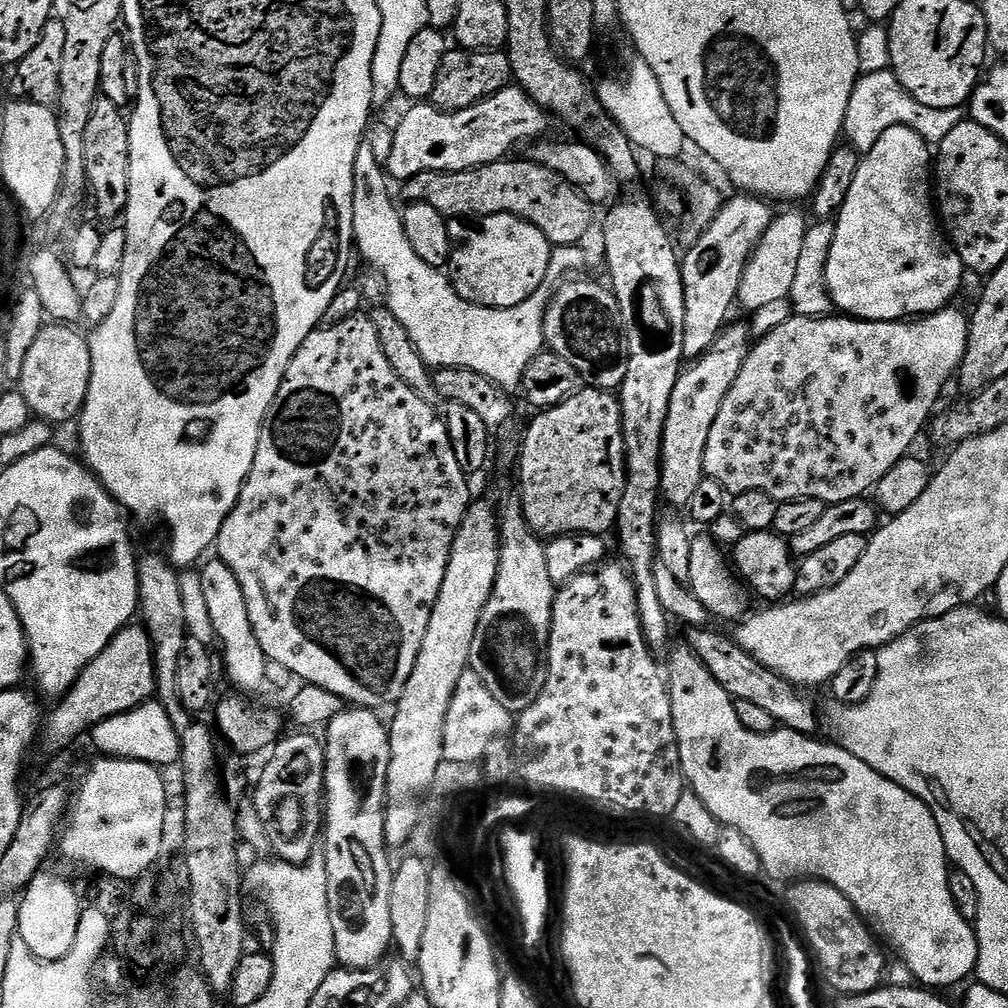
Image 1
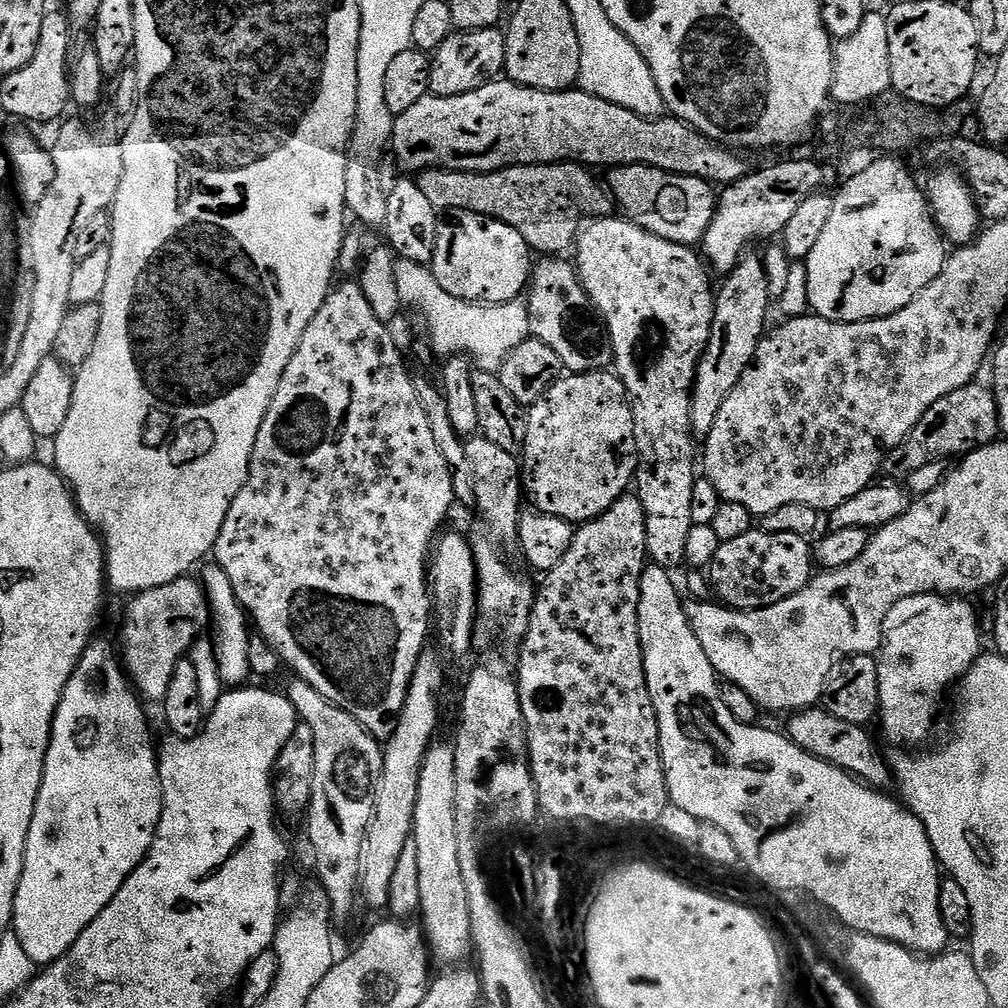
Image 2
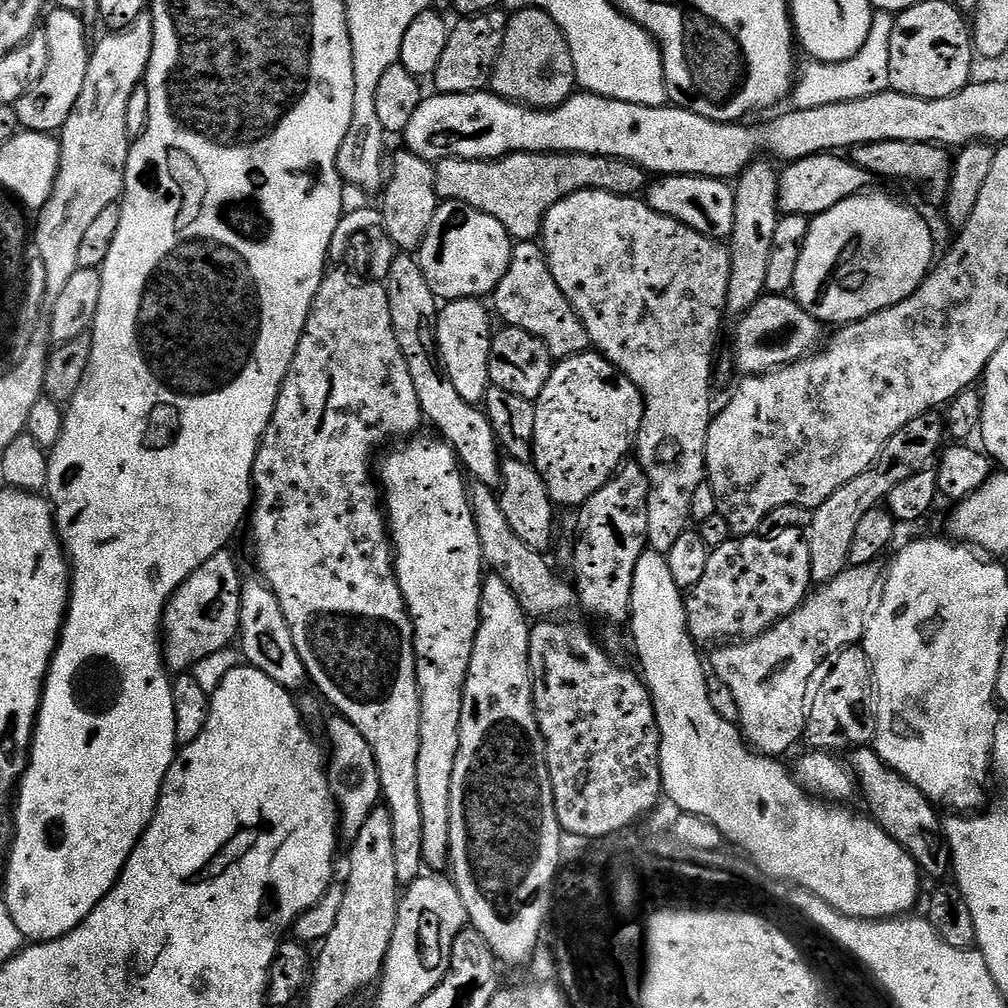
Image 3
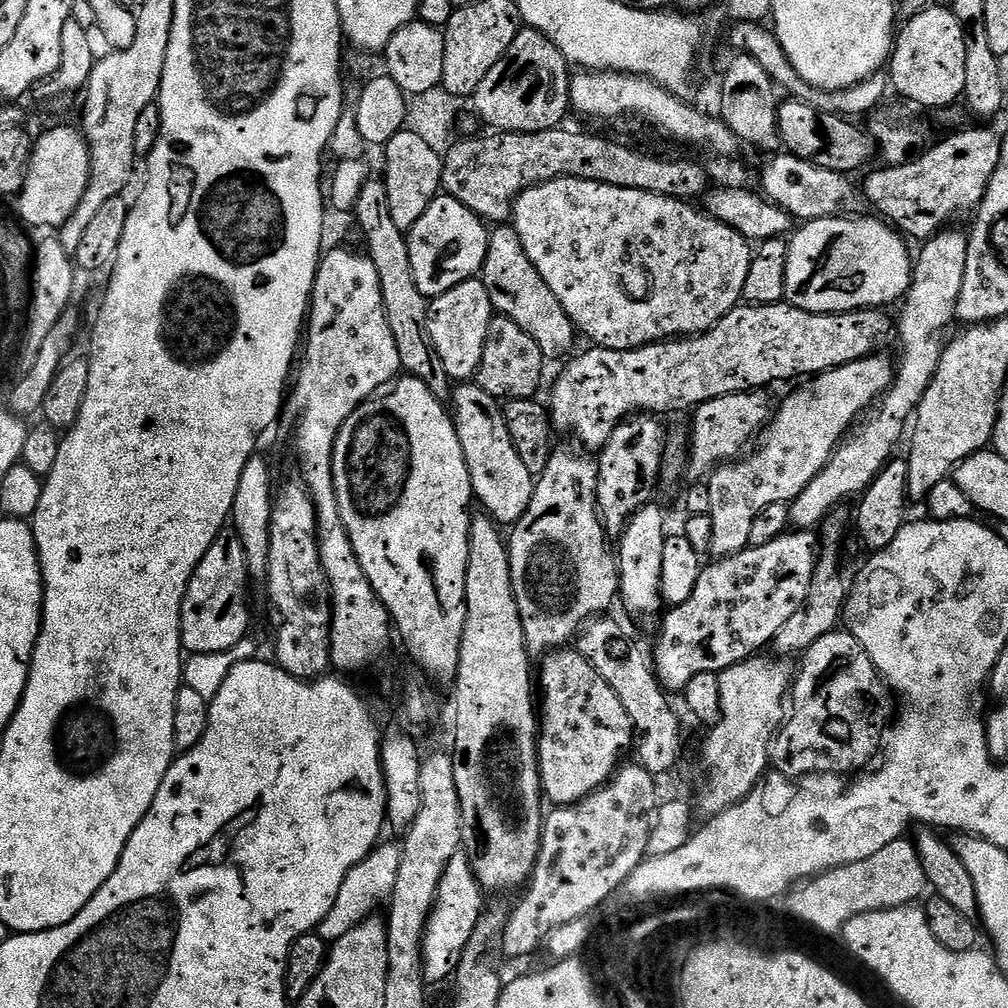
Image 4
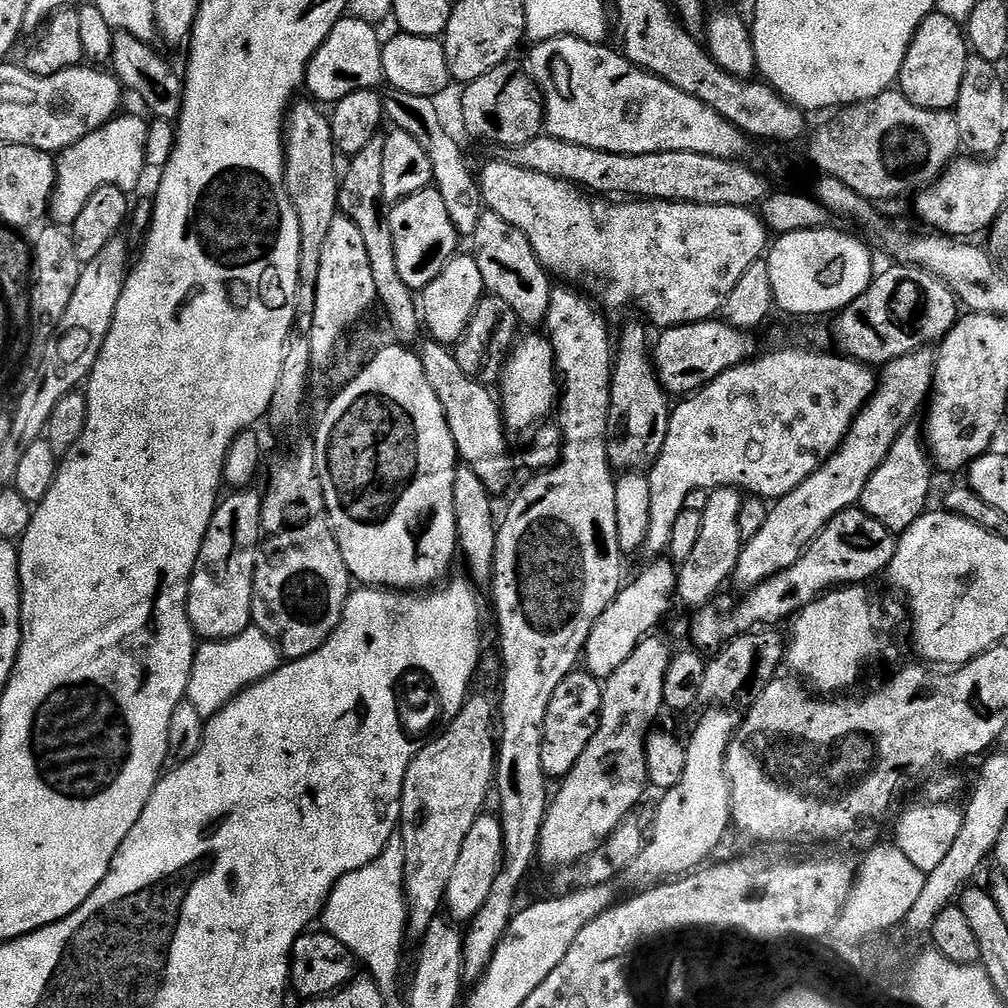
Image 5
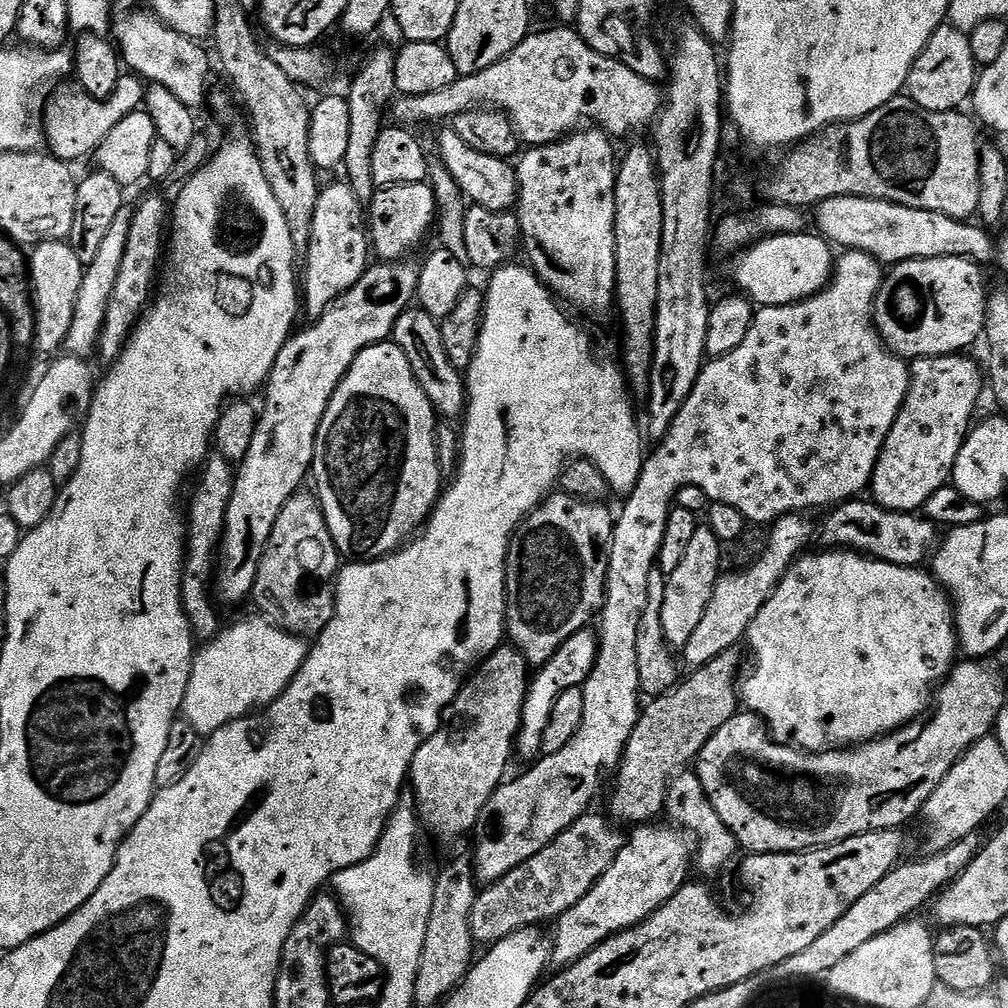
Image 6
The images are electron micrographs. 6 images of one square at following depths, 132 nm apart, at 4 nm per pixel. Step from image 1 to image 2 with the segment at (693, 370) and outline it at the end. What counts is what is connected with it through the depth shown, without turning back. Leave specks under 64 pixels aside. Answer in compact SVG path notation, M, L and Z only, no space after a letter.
M745 254L737 261L732 272L723 277L724 285L719 285L715 293L716 312L712 316L710 338L696 367L696 381L692 383L692 401L690 402L690 422L692 435L703 438L710 434L722 402L730 398L730 390L738 386L738 378L756 353L756 347L766 335L764 319L768 316L768 272L759 255Z

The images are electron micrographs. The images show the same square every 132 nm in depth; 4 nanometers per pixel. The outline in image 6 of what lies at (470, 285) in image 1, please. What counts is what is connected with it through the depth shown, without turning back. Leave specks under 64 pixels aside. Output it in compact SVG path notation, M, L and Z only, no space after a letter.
M406 182L402 186L390 186L377 191L366 208L366 223L370 237L370 248L381 261L403 260L424 240L428 231L433 231L437 221L434 190L425 182Z

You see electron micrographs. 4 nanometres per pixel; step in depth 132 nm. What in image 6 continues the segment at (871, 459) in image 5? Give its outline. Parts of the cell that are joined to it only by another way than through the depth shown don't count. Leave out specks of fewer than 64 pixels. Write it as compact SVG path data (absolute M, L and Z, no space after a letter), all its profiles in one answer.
M804 514L782 516L771 525L772 533L760 552L760 557L749 568L740 568L737 572L725 571L720 581L714 586L714 594L710 594L710 606L706 606L706 614L702 614L702 622L694 630L690 642L682 649L682 660L689 664L689 669L695 670L706 666L718 654L737 647L747 637L750 622L762 610L762 606L774 594L778 582L792 565L805 555L808 539L812 536L812 524Z

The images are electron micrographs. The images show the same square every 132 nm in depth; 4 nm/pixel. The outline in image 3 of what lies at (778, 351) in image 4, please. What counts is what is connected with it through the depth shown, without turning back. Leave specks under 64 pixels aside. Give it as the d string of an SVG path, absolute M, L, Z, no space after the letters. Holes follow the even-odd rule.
M788 294L761 296L760 301L737 320L740 321L736 324L732 352L736 355L736 364L741 368L741 373L749 376L760 376L764 372L772 372L776 368L793 364L804 356L811 356L821 343L821 321L814 319ZM595 350L583 352L581 356L570 356L553 367L550 378L535 401L534 442L531 463L546 482L546 490L553 505L579 509L596 494L625 463L624 455L631 453L644 413L644 399L609 360Z

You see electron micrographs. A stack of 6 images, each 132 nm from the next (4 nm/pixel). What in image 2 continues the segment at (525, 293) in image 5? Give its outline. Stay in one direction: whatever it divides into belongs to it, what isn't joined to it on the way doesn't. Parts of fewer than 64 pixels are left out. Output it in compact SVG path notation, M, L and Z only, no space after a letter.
M544 258L532 269L526 289L528 331L535 339L546 342L569 373L598 372L612 364L612 343L608 329L592 299L584 293L575 267L564 258Z

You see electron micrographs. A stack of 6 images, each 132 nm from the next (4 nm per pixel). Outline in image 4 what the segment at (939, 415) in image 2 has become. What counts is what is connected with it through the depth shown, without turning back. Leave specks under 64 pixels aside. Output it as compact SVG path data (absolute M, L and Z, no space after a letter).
M837 510L824 519L818 529L818 551L814 574L810 578L810 590L806 594L806 602L786 621L786 626L778 630L772 639L771 647L776 648L775 655L780 658L799 657L808 651L822 634L837 631L844 614L844 601L848 599L849 585L846 576L840 573L840 543L844 540L844 531L850 528L850 516L844 510Z

